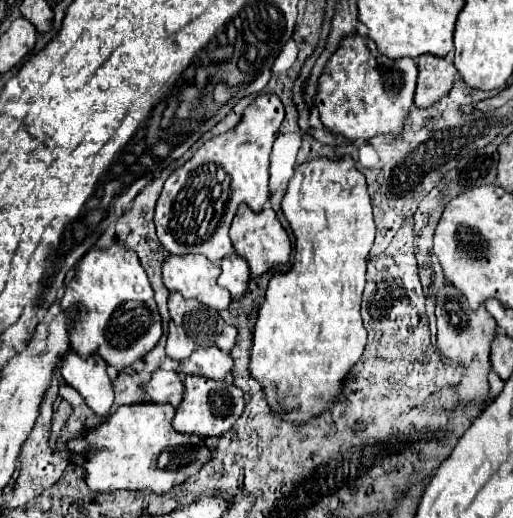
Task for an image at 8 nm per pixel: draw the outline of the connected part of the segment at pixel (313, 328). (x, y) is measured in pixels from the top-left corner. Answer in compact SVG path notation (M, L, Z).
M349 155L341 159L315 157L297 165L287 183L281 207L295 235L295 255L289 267L273 273L257 311L249 373L263 385L273 411L287 421L303 423L335 405L333 399L341 393L349 369L363 355L367 331L359 307L365 289L367 255L375 239L375 223L365 175L355 167Z

